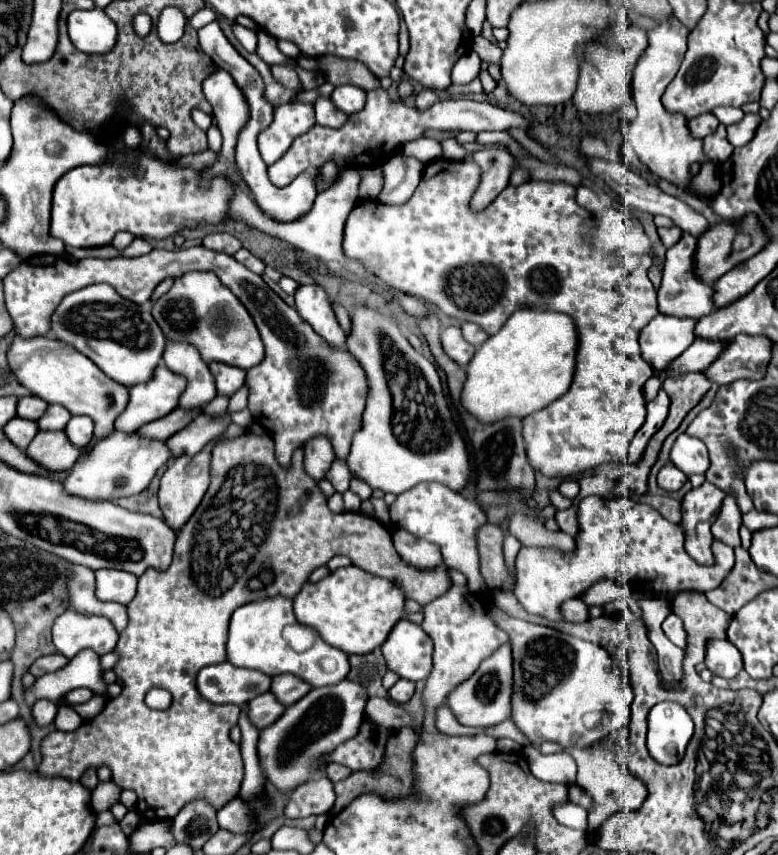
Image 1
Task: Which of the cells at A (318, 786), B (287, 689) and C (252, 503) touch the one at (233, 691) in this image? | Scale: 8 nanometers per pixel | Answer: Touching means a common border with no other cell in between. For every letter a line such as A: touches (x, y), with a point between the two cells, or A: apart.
A: apart
B: touches (271, 683)
C: touches (202, 695)

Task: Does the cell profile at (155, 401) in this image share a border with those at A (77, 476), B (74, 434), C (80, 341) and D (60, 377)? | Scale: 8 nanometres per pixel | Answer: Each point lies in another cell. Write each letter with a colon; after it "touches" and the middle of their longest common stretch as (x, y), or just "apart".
A: touches (126, 431)
B: apart
C: touches (149, 378)
D: touches (123, 410)

